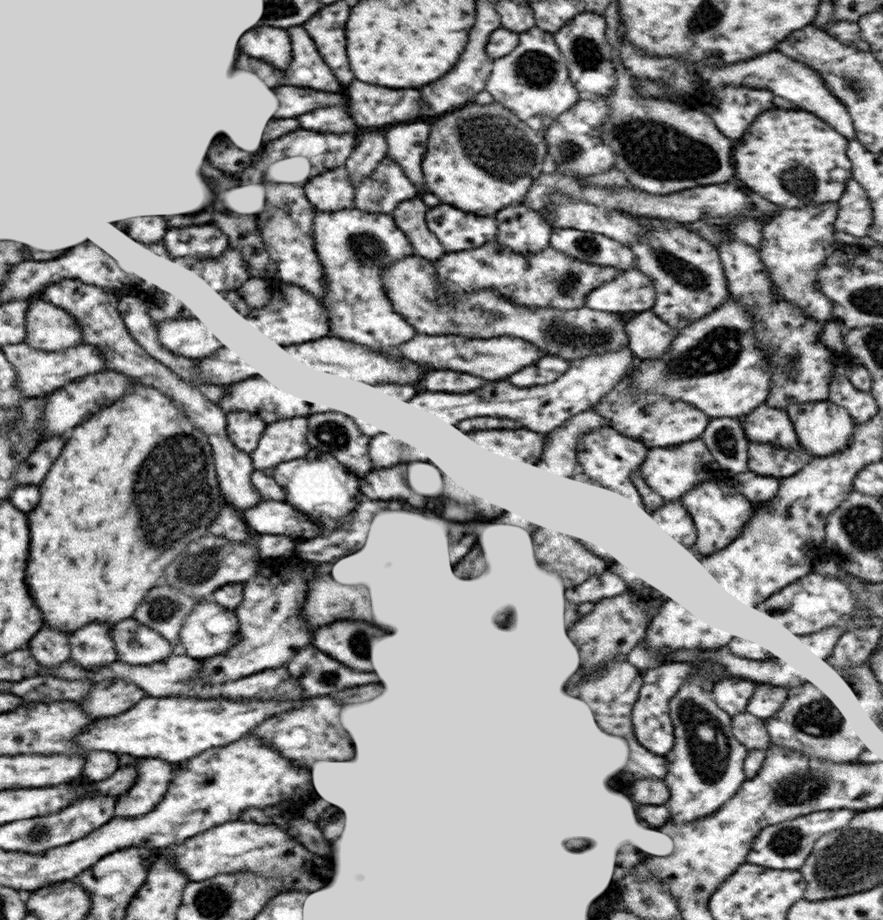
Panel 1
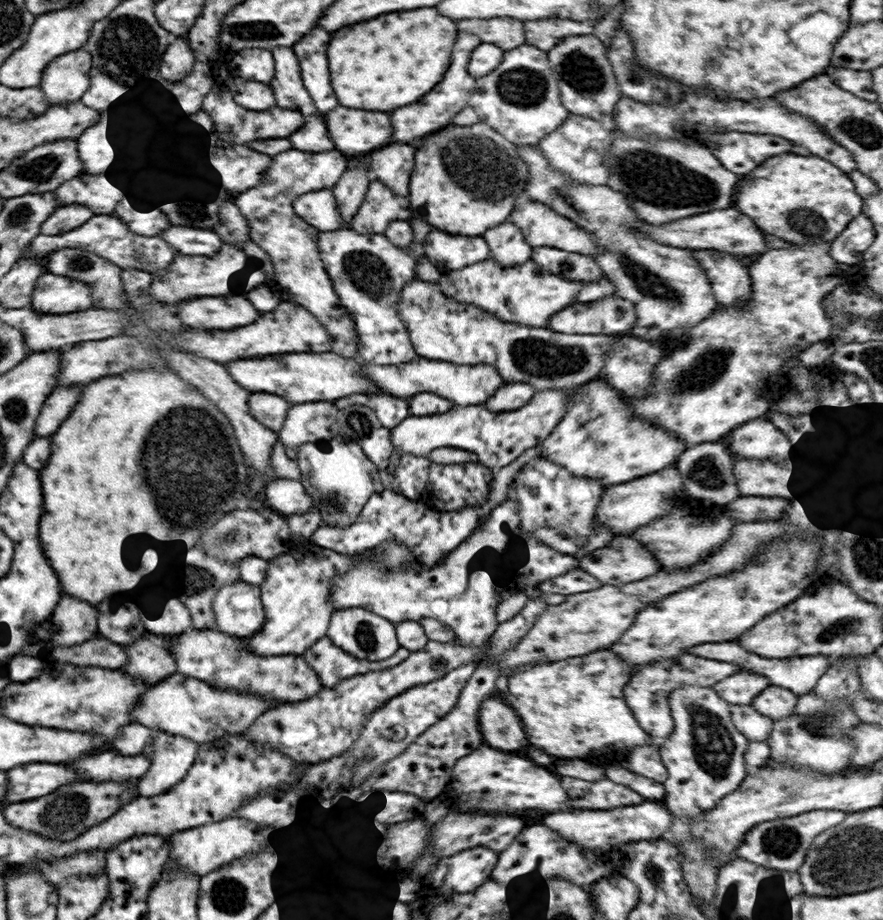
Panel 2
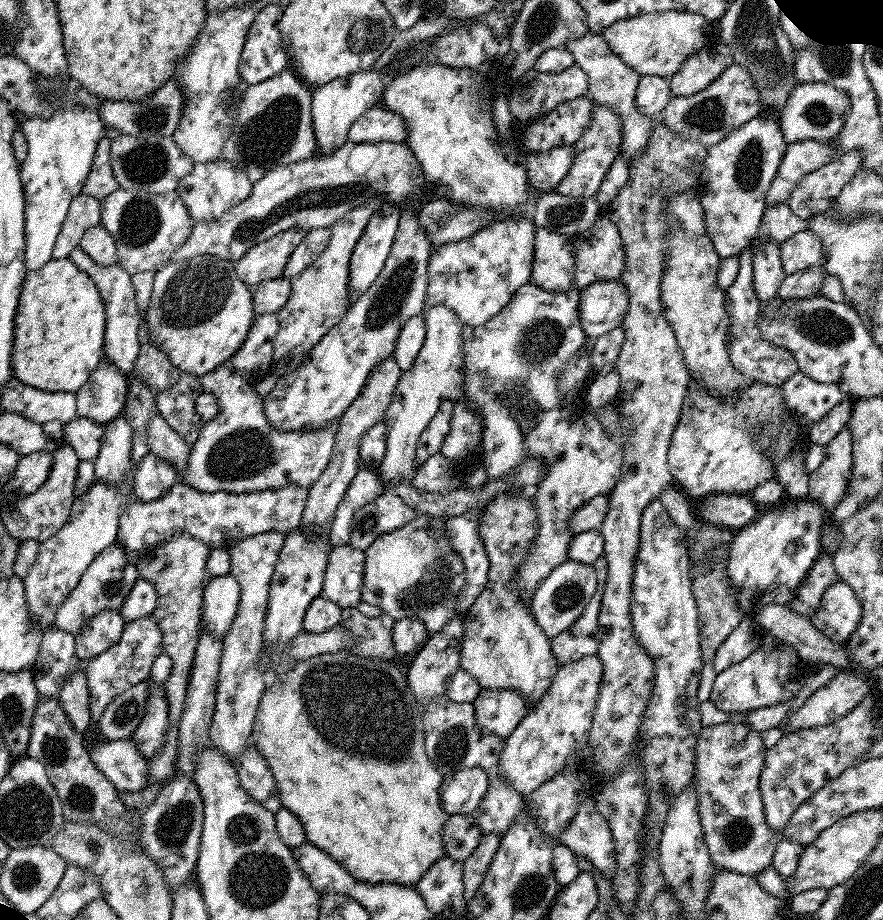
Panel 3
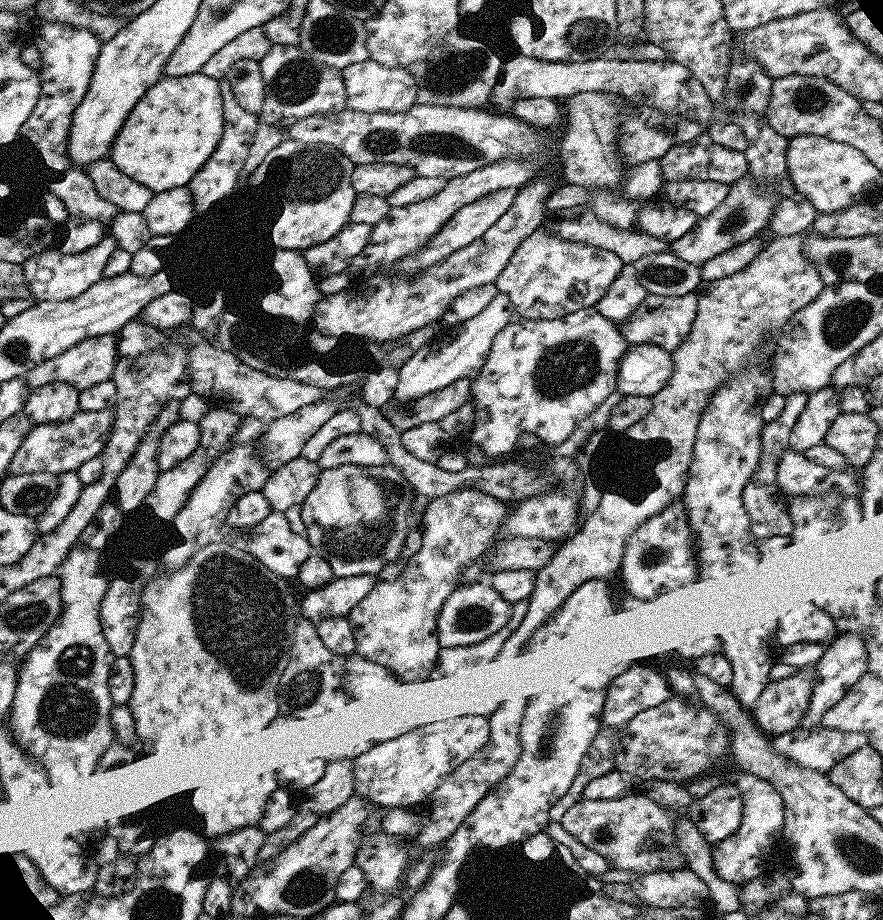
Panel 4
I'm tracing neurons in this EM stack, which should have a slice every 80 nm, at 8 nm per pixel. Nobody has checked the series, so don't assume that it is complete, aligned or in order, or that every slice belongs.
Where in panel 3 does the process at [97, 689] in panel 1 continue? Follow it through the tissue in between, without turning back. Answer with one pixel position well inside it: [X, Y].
[503, 805]

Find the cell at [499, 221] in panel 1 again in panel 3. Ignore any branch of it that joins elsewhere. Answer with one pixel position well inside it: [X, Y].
[271, 295]

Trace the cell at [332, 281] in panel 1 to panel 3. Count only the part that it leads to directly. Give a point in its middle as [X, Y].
[239, 452]

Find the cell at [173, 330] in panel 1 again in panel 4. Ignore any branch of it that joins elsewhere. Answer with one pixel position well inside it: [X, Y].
[177, 444]

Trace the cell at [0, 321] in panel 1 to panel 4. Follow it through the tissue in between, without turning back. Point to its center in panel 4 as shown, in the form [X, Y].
[9, 537]

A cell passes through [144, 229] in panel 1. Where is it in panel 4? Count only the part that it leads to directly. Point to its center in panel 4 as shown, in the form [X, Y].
[54, 402]

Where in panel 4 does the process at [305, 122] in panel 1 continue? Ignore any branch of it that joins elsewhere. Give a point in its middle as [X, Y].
[131, 232]

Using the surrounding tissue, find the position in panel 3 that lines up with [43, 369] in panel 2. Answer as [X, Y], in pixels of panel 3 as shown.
[218, 785]

